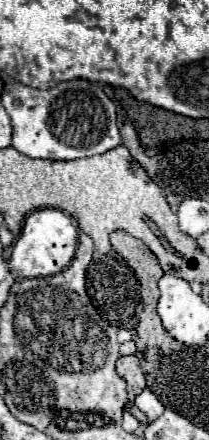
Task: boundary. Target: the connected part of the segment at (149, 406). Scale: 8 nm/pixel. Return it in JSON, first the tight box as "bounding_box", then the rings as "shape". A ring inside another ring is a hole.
{"bounding_box":[135,388,165,422],"shape":[[[145,388],[145,390],[135,398],[135,406],[137,406],[143,414],[147,414],[149,422],[153,422],[153,420],[155,420],[157,416],[161,416],[163,410],[165,410],[165,406],[159,402],[159,398],[157,398],[149,388]]]}

